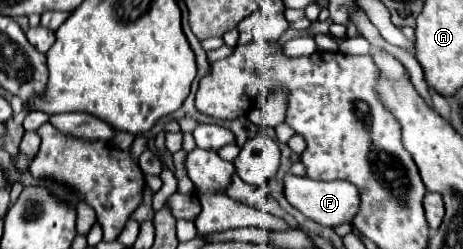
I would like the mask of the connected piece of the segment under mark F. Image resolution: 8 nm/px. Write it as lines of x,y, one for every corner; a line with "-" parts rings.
286,174
284,176
284,196
286,200
298,210
302,212
306,218
312,218
314,222
334,228
340,226
344,222
352,222
354,214
360,208
360,196
358,196
358,188
354,188
354,184
348,182
316,182
308,176
294,176
294,174

